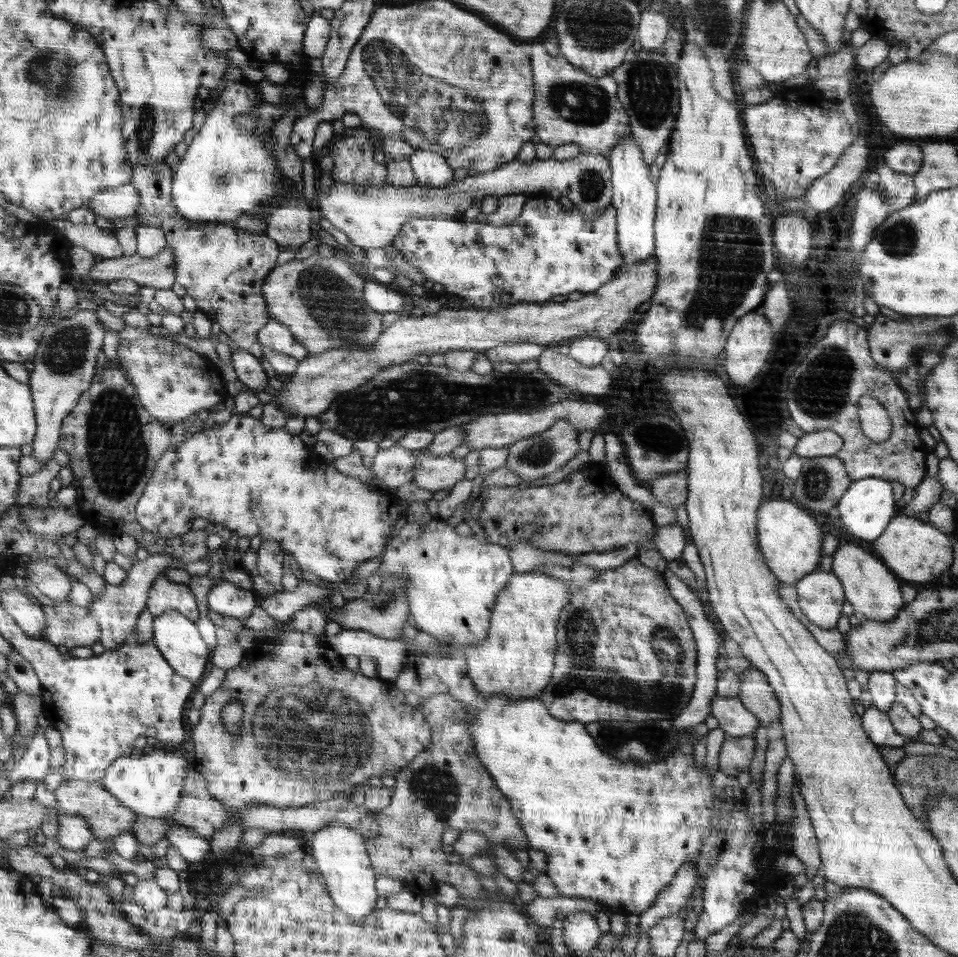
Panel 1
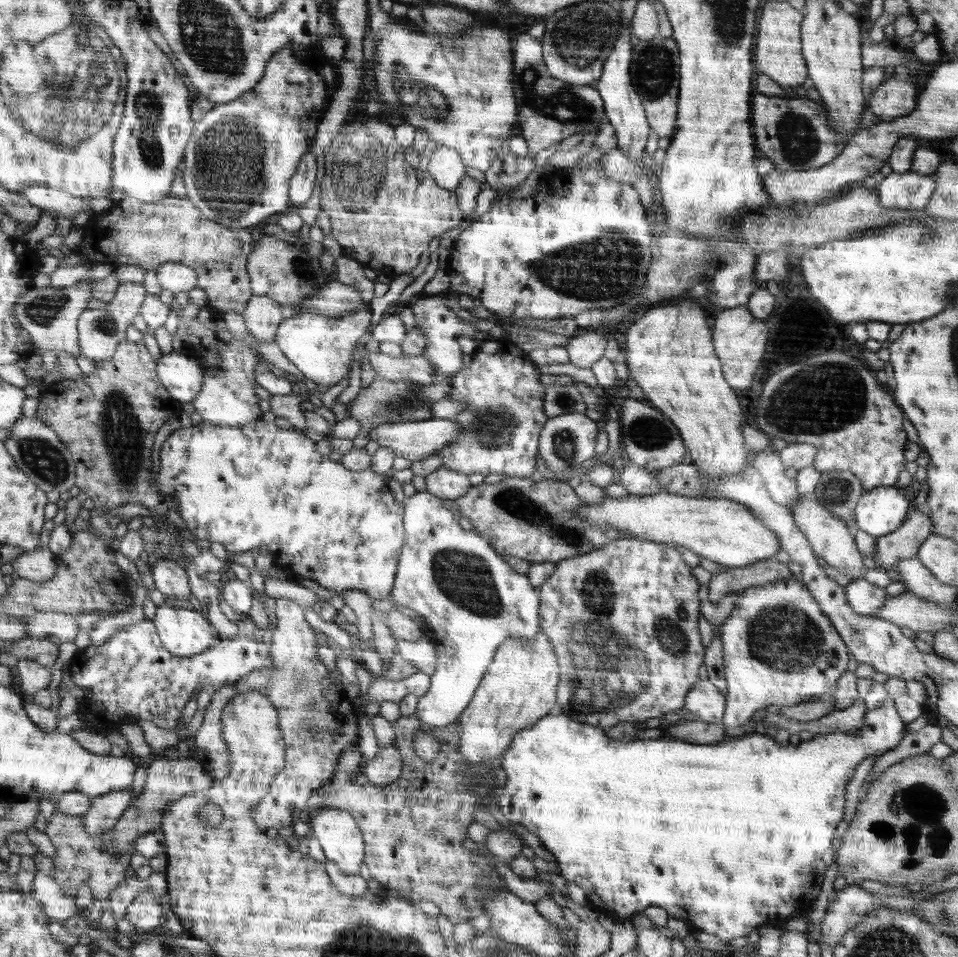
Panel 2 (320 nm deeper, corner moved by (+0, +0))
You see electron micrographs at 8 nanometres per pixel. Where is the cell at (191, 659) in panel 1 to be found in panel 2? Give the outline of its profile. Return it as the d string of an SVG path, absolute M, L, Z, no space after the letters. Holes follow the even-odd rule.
M163 604L153 618L159 631L159 642L173 656L191 657L208 650L216 638L216 628L194 610Z

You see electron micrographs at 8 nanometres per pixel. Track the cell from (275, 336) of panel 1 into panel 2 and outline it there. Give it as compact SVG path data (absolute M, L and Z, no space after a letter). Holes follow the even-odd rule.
M360 307L346 316L322 316L322 313L286 314L278 326L274 341L306 378L331 387L346 380L352 368L352 350L370 326L370 308Z

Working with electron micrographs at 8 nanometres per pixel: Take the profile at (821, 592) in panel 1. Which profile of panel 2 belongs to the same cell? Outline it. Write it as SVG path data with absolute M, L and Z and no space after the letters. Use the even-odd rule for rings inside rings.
M864 578L845 586L846 600L861 615L875 614L885 606L888 595L885 587L877 587Z

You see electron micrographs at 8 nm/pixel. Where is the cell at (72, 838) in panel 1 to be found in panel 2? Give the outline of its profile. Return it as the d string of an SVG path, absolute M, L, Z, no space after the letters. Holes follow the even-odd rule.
M132 787L124 790L109 792L103 796L95 797L88 813L82 815L84 826L90 834L100 834L111 829L118 818L126 812L132 801Z

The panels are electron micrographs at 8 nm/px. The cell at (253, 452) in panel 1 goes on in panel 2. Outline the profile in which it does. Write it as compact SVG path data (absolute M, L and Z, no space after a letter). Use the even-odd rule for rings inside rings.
M255 420L255 422L248 422L240 426L202 422L189 428L177 429L166 438L161 446L161 466L157 487L161 494L175 500L184 524L195 537L209 540L211 543L220 542L224 545L229 557L235 553L252 552L258 547L265 547L275 552L274 565L283 569L291 569L296 578L318 582L332 595L341 596L350 587L358 587L367 591L373 600L380 601L390 596L393 591L402 542L406 542L406 529L402 528L402 512L405 512L405 508L402 508L398 502L394 502L386 480L382 480L382 475L378 476L369 469L352 471L338 462L330 462L328 456L322 456L314 450L314 442L310 438L306 438L304 434L300 436L300 431L296 429L290 429L290 427L282 429L276 427L274 423L266 423L262 420Z

